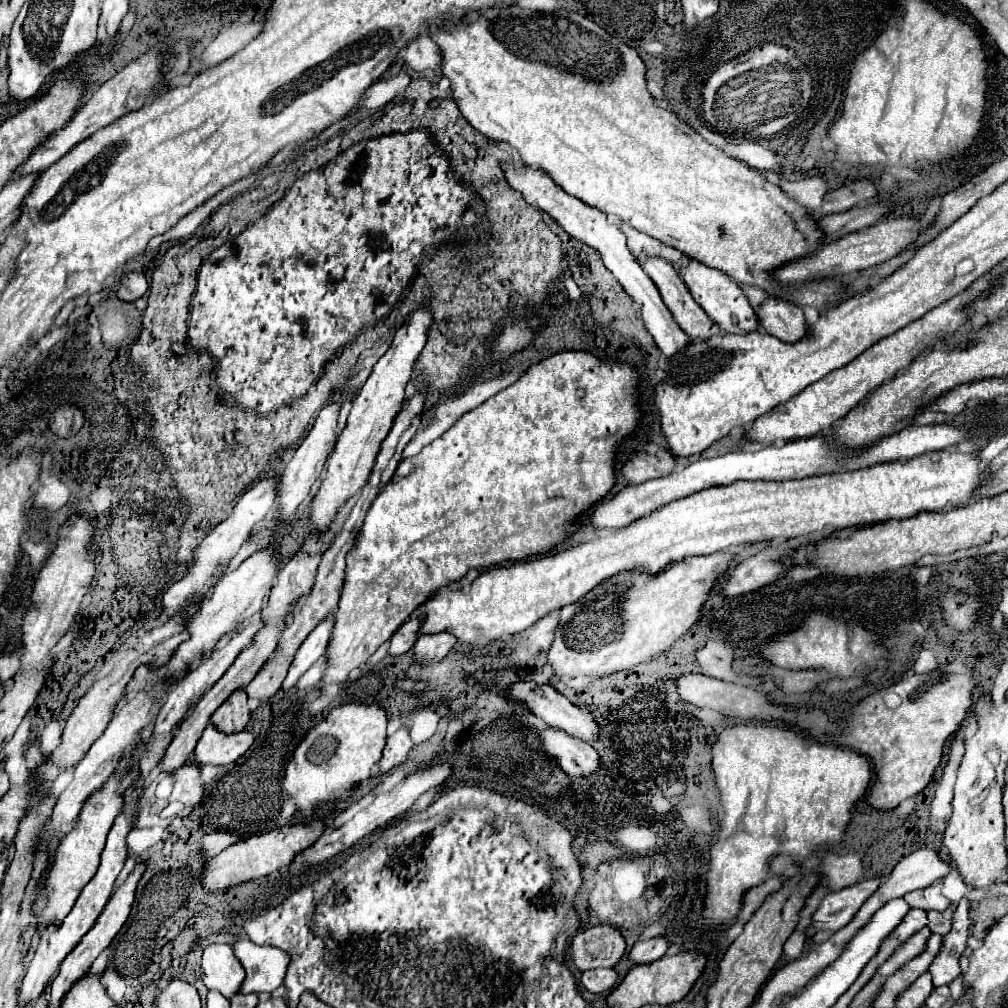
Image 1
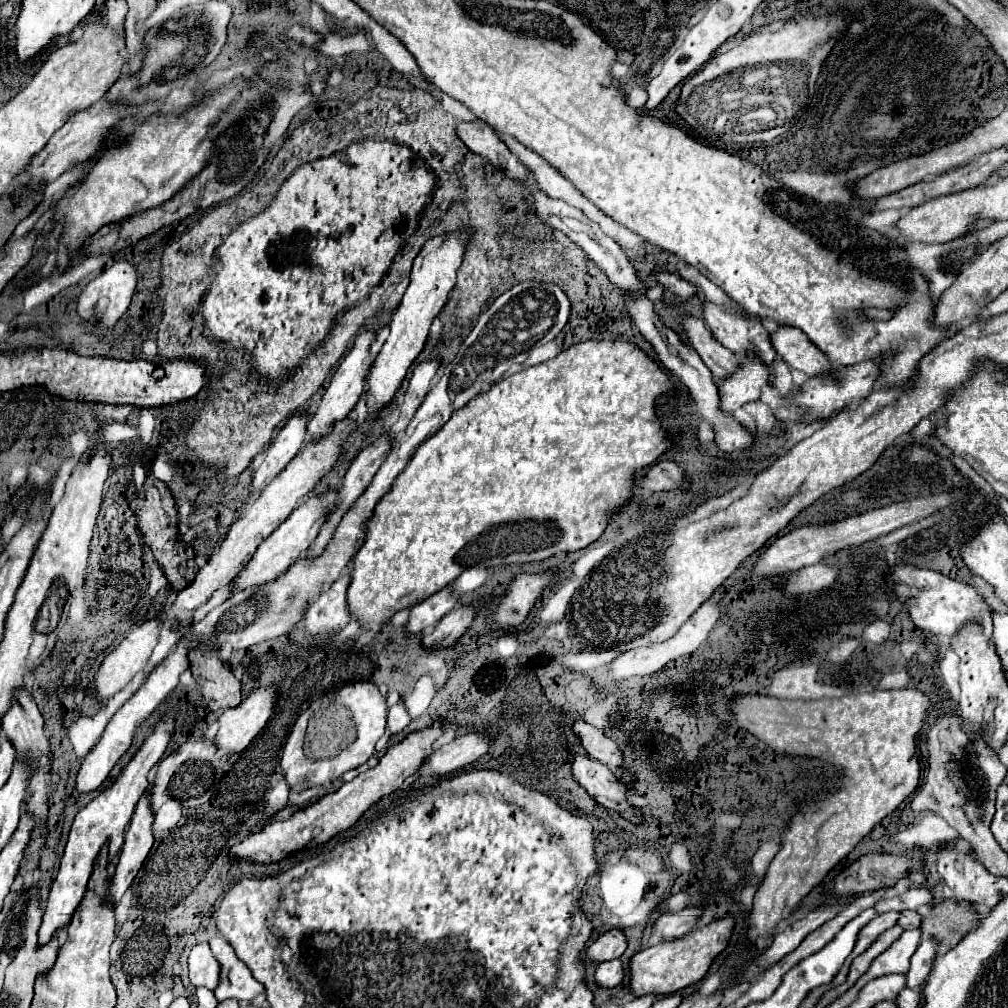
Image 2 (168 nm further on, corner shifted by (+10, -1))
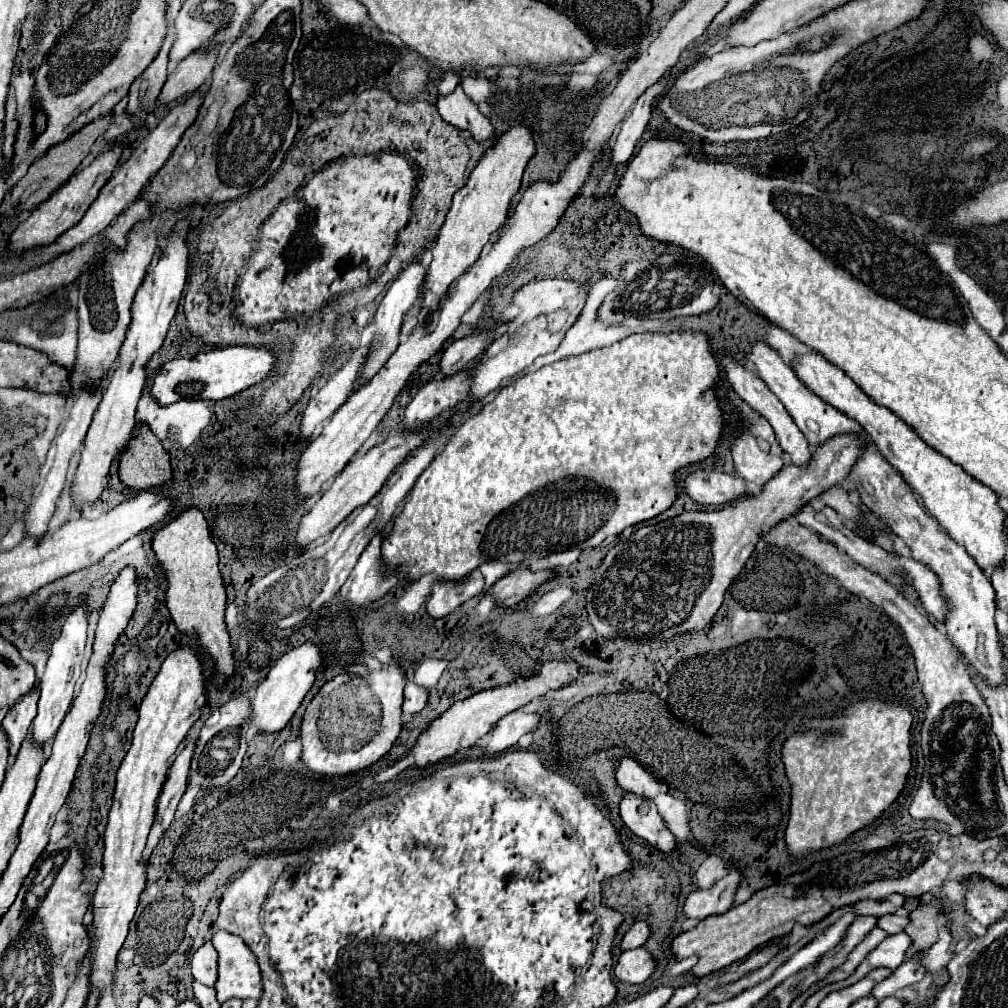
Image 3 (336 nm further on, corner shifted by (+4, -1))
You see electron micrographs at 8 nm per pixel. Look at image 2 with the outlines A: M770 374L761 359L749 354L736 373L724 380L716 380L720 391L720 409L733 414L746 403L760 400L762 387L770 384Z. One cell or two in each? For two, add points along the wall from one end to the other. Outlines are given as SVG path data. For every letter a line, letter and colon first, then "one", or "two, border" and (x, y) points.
A: one

